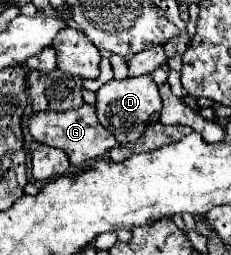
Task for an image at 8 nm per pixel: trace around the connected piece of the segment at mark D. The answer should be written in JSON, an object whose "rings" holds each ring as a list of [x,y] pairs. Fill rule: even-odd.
{"rings":[[[150,75],[142,77],[126,77],[122,81],[110,81],[102,89],[96,91],[96,113],[100,123],[118,139],[118,143],[136,143],[144,133],[146,125],[156,117],[160,117],[162,99],[158,93],[158,85]]]}

